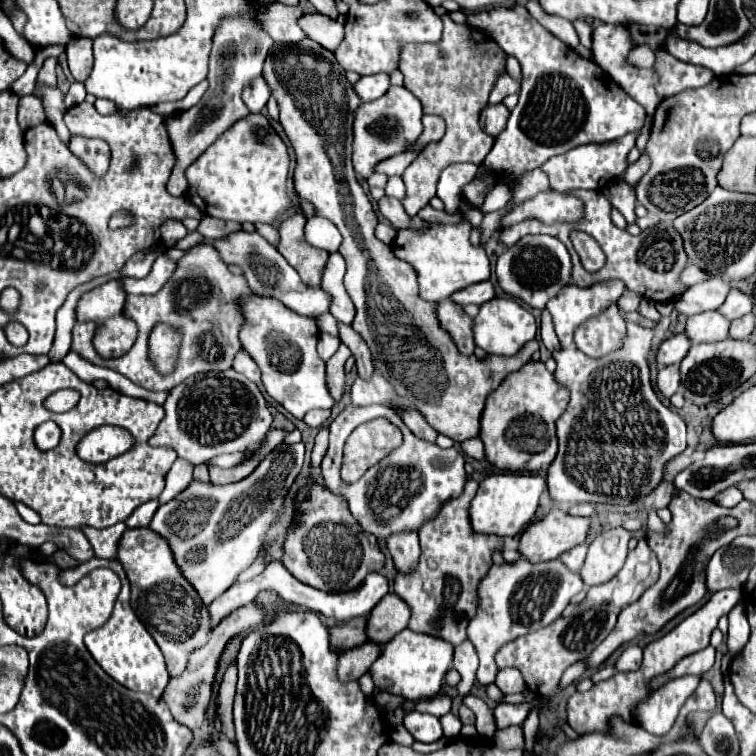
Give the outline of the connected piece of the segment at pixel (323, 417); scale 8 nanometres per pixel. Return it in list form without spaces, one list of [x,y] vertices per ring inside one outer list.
[[[314,409],[314,411],[310,411],[310,413],[304,417],[304,423],[306,423],[308,427],[316,427],[316,429],[320,429],[320,427],[324,427],[324,425],[328,423],[328,419],[330,419],[330,411]]]

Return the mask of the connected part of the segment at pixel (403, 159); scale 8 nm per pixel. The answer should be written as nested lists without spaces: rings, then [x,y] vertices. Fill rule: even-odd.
[[[410,151],[410,153],[400,153],[400,155],[394,155],[390,159],[384,159],[382,163],[376,165],[376,171],[382,171],[386,173],[388,177],[390,175],[402,175],[404,169],[418,157],[420,151]]]

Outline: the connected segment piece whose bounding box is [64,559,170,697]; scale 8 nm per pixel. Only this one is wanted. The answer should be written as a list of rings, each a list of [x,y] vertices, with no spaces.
[[[90,559],[88,563],[80,563],[78,569],[66,569],[64,571],[64,585],[74,587],[86,573],[94,571],[96,567],[110,567],[114,573],[118,573],[121,581],[121,590],[114,605],[114,611],[110,619],[96,631],[90,631],[84,637],[84,643],[96,663],[120,685],[132,689],[132,691],[146,691],[152,697],[160,697],[166,683],[168,683],[168,670],[160,647],[154,643],[152,635],[146,631],[146,627],[140,623],[140,619],[134,615],[134,609],[130,605],[131,588],[128,577],[120,565],[120,561],[106,561],[106,559]]]

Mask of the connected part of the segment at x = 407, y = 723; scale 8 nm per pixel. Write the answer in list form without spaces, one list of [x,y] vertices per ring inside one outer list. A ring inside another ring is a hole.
[[[410,711],[404,717],[404,727],[414,735],[416,741],[422,741],[422,743],[434,743],[442,737],[440,719],[434,717],[434,715]]]

